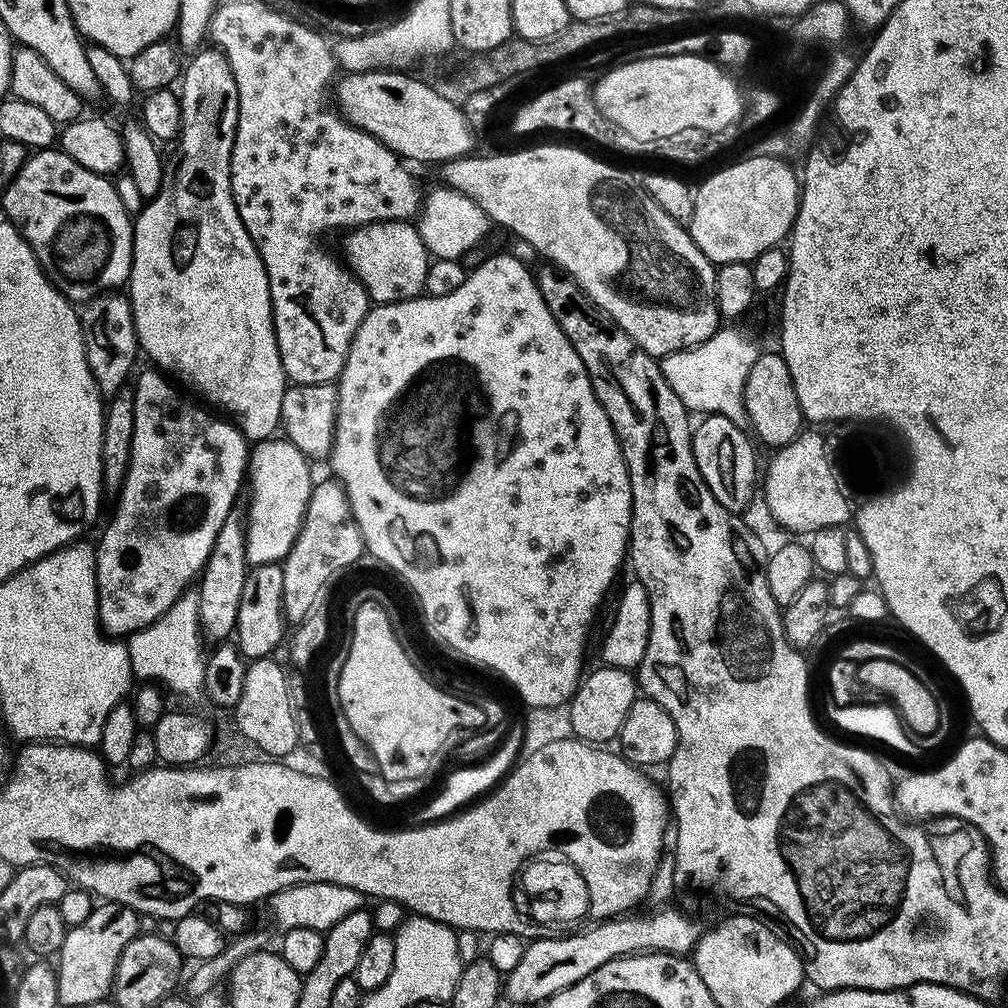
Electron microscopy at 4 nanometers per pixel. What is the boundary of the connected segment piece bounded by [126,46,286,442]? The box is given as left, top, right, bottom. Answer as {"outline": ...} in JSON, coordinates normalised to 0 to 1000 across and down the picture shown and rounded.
{"outline":[[[212,46],[205,48],[195,51],[188,63],[186,61],[177,83],[179,148],[155,194],[143,202],[139,215],[134,215],[131,272],[125,293],[131,299],[135,335],[142,352],[144,349],[156,366],[191,381],[207,402],[215,401],[227,409],[223,410],[232,415],[246,438],[257,438],[271,436],[279,424],[284,374],[270,318],[266,269],[236,212],[230,191],[230,150],[238,112],[236,81],[222,52]]]}

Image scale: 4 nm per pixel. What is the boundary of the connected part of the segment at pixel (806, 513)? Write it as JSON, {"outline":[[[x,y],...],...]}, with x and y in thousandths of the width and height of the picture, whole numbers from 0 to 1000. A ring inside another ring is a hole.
{"outline":[[[796,427],[785,438],[777,444],[771,444],[765,449],[766,457],[762,460],[762,469],[756,472],[756,488],[758,484],[758,500],[762,508],[782,528],[799,528],[805,530],[815,526],[819,522],[832,524],[840,521],[846,515],[846,501],[841,501],[833,480],[829,477],[829,468],[821,457],[823,445],[813,440],[813,435],[810,434],[805,427]]]}

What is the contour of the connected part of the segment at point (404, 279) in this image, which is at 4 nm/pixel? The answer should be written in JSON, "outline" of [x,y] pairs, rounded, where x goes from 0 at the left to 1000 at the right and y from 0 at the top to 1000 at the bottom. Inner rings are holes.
{"outline":[[[380,218],[350,227],[342,233],[345,235],[341,238],[340,257],[348,266],[349,271],[359,280],[359,284],[365,290],[366,299],[370,303],[409,298],[422,289],[421,281],[425,278],[427,246],[426,243],[425,246],[421,243],[421,238],[417,235],[417,230],[411,223],[412,221],[403,218]]]}

